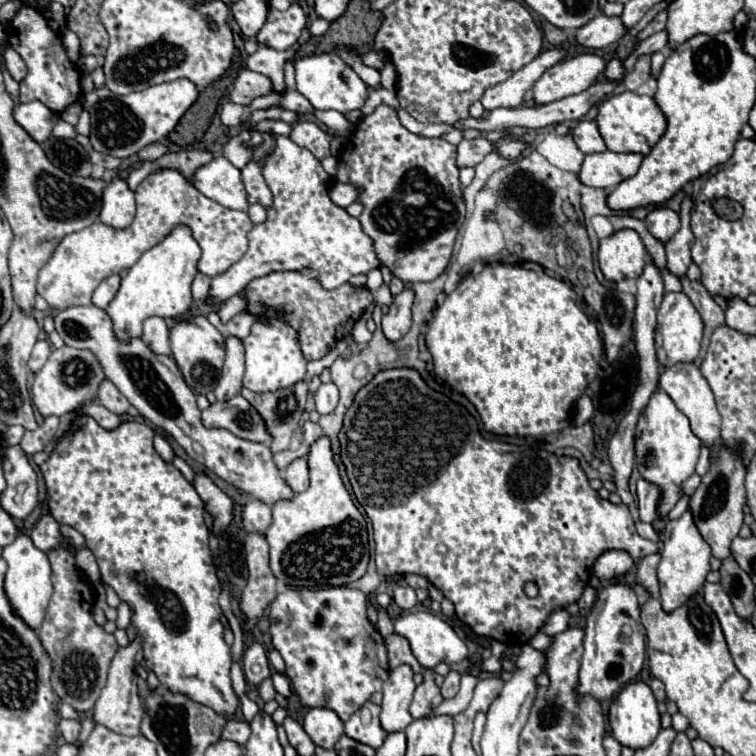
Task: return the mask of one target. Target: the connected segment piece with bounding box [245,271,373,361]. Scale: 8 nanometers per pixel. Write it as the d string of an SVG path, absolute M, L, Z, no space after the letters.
M281 271L253 279L245 287L247 311L255 315L271 315L283 319L299 335L299 345L307 361L325 357L345 335L351 333L363 311L373 303L367 287L353 287L349 283L325 291L317 281L315 271Z

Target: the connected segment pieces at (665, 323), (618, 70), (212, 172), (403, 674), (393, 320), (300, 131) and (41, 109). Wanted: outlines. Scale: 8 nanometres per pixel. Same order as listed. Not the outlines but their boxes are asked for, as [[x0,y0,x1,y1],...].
[[655,293,703,367],[605,59,623,81],[193,157,249,209],[381,665,415,733],[381,289,413,343],[289,121,331,161],[15,101,61,143]]

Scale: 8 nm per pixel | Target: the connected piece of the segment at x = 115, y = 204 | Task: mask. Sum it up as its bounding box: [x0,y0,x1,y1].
[99,177,135,229]

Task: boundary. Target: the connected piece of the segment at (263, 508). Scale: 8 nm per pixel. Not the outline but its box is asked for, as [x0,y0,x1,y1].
[243,499,271,535]

